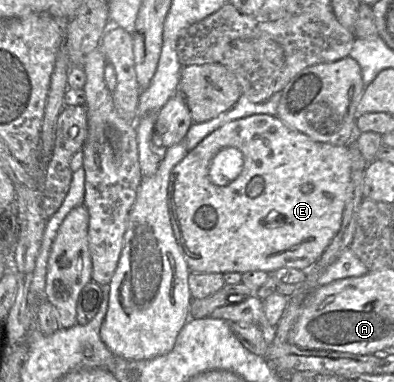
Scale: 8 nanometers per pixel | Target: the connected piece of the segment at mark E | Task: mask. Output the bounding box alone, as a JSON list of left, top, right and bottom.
[167,114,351,274]

